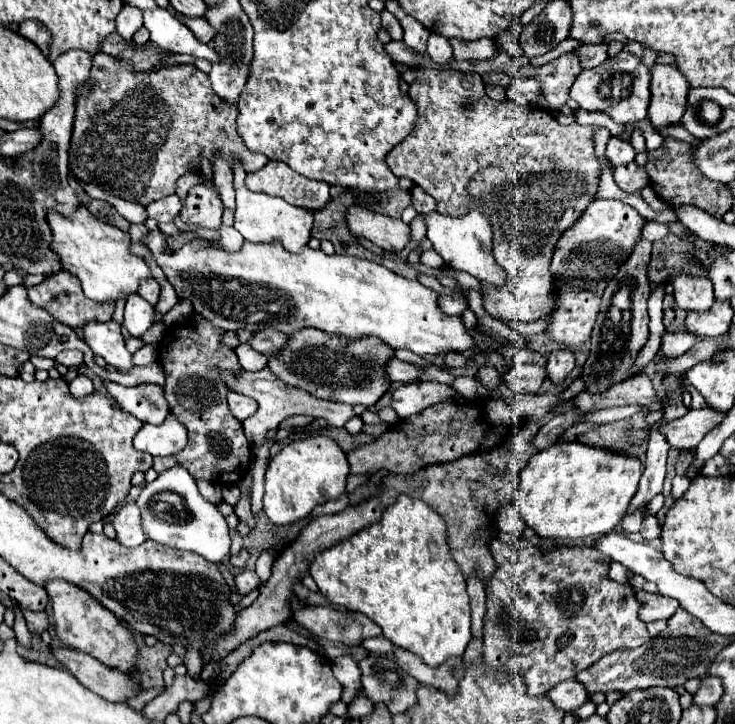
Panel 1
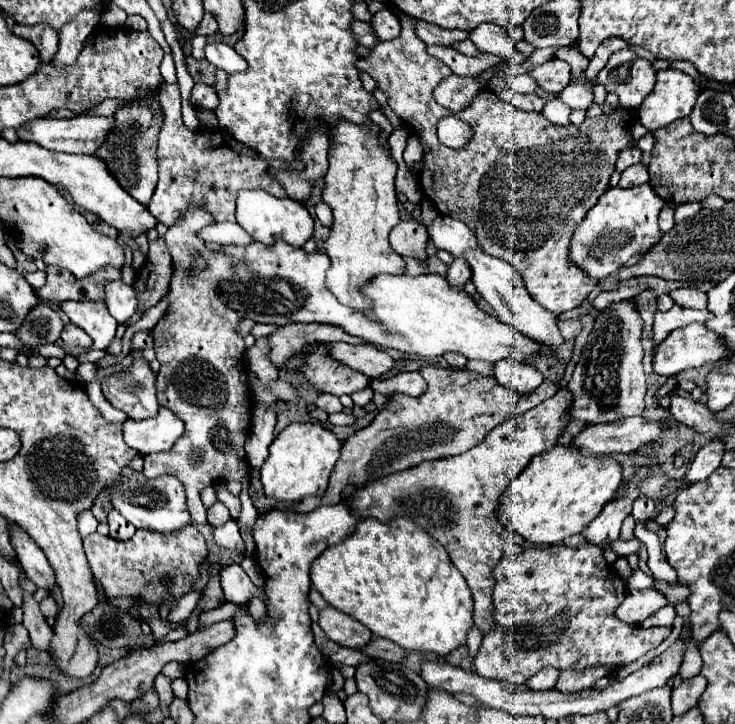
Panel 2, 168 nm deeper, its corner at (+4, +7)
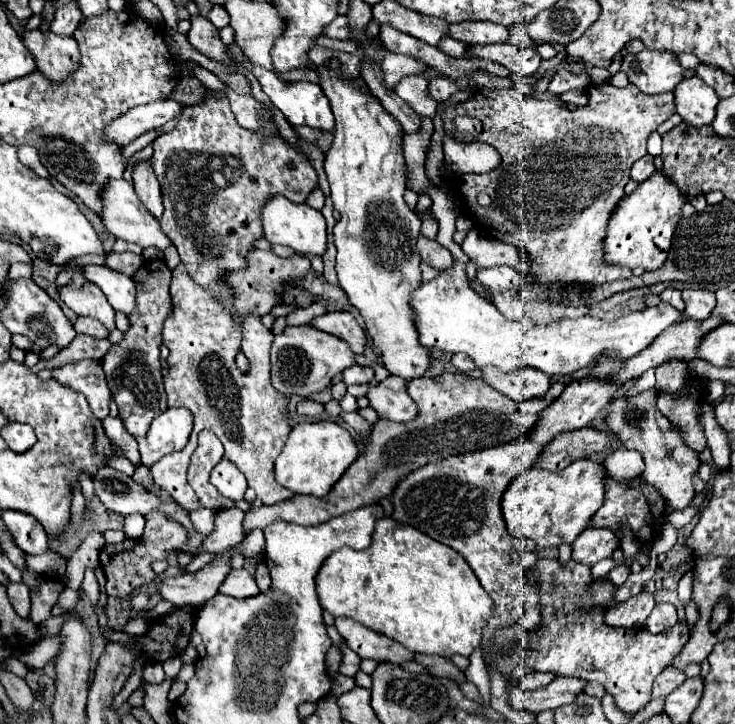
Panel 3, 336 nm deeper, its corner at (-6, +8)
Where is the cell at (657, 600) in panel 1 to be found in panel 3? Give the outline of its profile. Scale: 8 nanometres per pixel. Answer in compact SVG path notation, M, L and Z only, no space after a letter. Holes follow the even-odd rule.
M641 592L623 604L615 604L611 610L605 612L603 620L605 620L605 624L611 624L611 626L637 628L637 626L645 624L653 606L655 606L653 596L649 592Z

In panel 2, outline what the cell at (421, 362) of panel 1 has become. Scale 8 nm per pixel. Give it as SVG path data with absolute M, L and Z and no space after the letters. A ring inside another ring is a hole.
M291 323L285 327L277 327L275 333L265 337L269 343L269 361L281 369L283 361L287 361L291 355L299 353L305 345L323 341L323 343L335 343L335 341L345 341L351 345L361 345L365 343L359 337L347 335L343 329L333 327L333 325L317 325L317 323Z

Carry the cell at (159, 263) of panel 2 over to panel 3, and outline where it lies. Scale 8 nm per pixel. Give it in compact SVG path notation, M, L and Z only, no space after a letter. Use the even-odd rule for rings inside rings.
M145 260L143 266L133 274L137 286L137 306L129 316L129 330L123 334L119 344L113 344L111 350L103 356L103 370L107 374L107 384L113 392L113 400L119 408L119 418L123 420L125 430L139 438L147 434L151 420L159 412L167 410L167 394L163 388L159 346L161 346L161 328L167 316L171 316L171 296L169 282L171 270L163 260Z

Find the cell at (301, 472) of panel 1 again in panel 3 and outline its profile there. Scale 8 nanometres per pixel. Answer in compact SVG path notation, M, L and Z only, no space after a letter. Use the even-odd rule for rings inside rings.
M299 422L291 428L283 452L275 460L275 480L297 494L323 498L339 476L343 476L343 472L355 462L355 456L359 456L359 450L351 434L337 422Z

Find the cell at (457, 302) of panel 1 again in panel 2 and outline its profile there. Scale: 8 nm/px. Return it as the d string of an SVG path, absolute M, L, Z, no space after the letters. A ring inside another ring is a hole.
M463 259L453 261L453 263L449 265L449 271L447 271L447 281L449 281L449 285L451 285L453 289L463 291L465 283L467 283L469 279L471 279L471 269L469 269L469 265L467 265Z

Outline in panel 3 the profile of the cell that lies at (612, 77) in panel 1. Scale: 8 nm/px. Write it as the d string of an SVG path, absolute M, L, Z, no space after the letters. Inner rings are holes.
M643 50L637 56L625 56L621 70L627 72L631 84L649 96L673 92L685 72L677 62L677 54L659 50Z

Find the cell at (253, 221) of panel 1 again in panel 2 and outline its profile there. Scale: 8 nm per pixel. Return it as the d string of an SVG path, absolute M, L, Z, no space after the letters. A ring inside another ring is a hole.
M261 189L241 191L237 197L237 223L255 239L265 245L273 245L277 239L293 247L303 247L303 243L313 235L313 219L307 207L293 199L279 199Z

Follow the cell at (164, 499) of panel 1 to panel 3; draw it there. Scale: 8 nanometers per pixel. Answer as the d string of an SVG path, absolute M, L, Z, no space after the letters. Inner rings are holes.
M103 466L99 474L93 476L95 496L113 512L117 514L149 514L161 508L161 500L149 494L145 488L135 484L129 476L121 474L115 468Z

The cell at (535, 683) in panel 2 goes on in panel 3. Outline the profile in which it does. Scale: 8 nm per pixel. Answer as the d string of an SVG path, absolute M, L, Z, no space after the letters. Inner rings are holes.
M533 672L533 674L529 674L529 676L525 676L525 678L523 678L521 686L523 686L525 690L537 690L537 688L541 688L541 686L547 686L547 684L549 684L553 678L555 678L553 674Z

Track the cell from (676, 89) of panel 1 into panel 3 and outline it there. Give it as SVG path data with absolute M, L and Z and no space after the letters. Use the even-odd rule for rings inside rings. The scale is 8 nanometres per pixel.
M693 76L685 78L675 88L675 104L677 104L677 114L683 118L685 124L701 128L713 122L719 96L701 78Z

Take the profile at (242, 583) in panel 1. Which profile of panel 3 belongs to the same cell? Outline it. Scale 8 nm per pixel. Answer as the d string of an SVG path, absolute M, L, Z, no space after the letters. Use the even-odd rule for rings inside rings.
M239 568L227 574L223 584L219 586L219 592L233 598L249 598L249 596L257 596L259 588L255 584L255 578L247 570Z

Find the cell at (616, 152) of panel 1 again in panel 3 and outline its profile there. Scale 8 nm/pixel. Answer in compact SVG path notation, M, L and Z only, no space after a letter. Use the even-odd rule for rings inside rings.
M643 156L641 160L637 160L635 164L633 164L633 168L631 168L631 180L633 182L637 182L637 184L641 184L641 182L645 182L647 178L651 178L651 174L655 172L655 166L653 166L653 156Z

